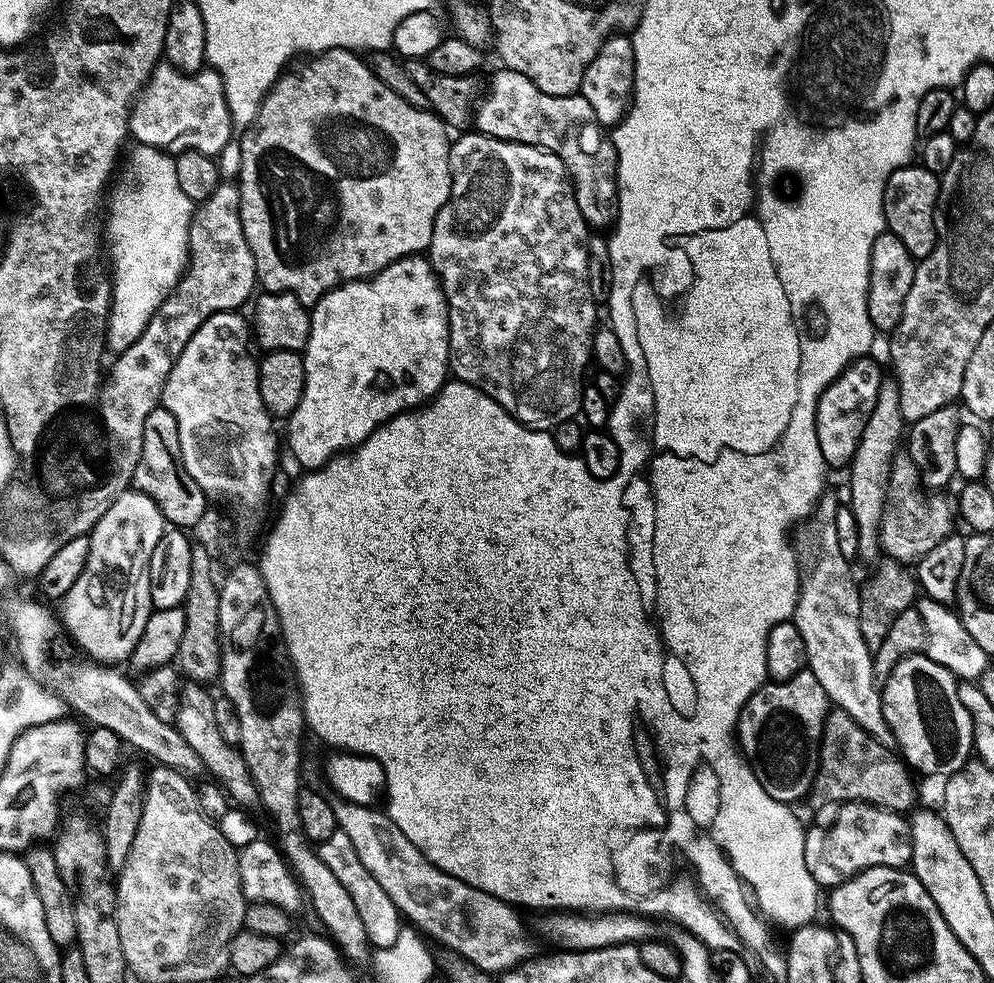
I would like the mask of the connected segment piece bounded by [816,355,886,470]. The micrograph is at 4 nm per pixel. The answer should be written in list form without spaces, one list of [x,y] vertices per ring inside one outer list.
[[[871,355],[862,356],[849,364],[838,379],[826,386],[816,404],[818,447],[822,449],[822,458],[829,469],[844,470],[851,465],[854,450],[858,450],[858,442],[862,438],[862,430],[866,430],[870,410],[874,410],[874,402],[878,402],[878,386],[886,376],[880,373],[879,366],[872,359]]]

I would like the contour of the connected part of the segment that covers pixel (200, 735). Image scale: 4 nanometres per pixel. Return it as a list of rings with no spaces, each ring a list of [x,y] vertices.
[[[185,679],[183,681],[184,685],[178,688],[178,703],[175,707],[175,717],[174,723],[176,729],[182,734],[182,738],[186,738],[186,742],[190,742],[191,748],[194,750],[194,754],[198,754],[201,765],[205,769],[209,768],[213,772],[215,779],[219,781],[221,785],[226,789],[227,795],[231,797],[237,805],[248,806],[244,804],[257,803],[258,797],[256,794],[256,787],[252,784],[252,775],[250,770],[246,766],[244,757],[240,755],[239,747],[228,744],[220,734],[218,734],[218,726],[214,722],[214,696],[213,693],[208,693],[203,683]]]

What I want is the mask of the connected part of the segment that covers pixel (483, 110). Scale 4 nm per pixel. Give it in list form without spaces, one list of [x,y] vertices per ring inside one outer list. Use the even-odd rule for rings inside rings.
[[[501,67],[500,72],[496,72],[492,76],[492,81],[488,84],[488,93],[480,100],[480,105],[475,105],[474,108],[474,128],[475,131],[480,132],[484,136],[493,136],[499,140],[509,140],[515,144],[529,144],[535,148],[543,148],[545,152],[553,152],[556,157],[562,162],[562,166],[568,172],[568,178],[572,181],[572,189],[576,195],[576,201],[578,202],[578,210],[582,210],[582,218],[593,229],[604,228],[607,229],[614,220],[614,209],[616,207],[616,151],[612,145],[611,139],[606,135],[605,129],[601,125],[597,124],[592,111],[590,110],[590,102],[586,102],[586,98],[579,94],[575,96],[551,96],[546,94],[542,90],[538,90],[538,86],[534,86],[534,82],[530,82],[528,78],[522,74],[518,74],[514,70],[510,70],[506,67]]]

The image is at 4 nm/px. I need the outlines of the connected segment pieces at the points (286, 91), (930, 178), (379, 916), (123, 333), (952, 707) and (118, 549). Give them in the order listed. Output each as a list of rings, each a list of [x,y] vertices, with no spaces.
[[[331,48],[328,52],[313,55],[309,64],[301,66],[297,72],[288,70],[276,81],[271,92],[264,97],[258,114],[250,127],[243,129],[240,140],[240,221],[254,254],[256,279],[265,292],[289,292],[305,306],[317,304],[331,288],[348,284],[352,280],[366,280],[379,274],[386,266],[407,256],[427,253],[430,238],[434,234],[434,222],[438,210],[450,198],[452,171],[450,170],[449,129],[435,112],[428,108],[410,105],[379,80],[367,59],[344,48]]]
[[[909,166],[894,170],[884,187],[884,223],[887,231],[902,238],[902,246],[910,250],[917,261],[928,257],[936,245],[936,196],[940,193],[940,182],[937,173],[922,166]]]
[[[337,830],[334,834],[330,834],[330,838],[326,838],[326,842],[319,844],[318,851],[322,862],[326,862],[326,866],[330,866],[334,878],[338,878],[338,882],[342,882],[342,886],[350,894],[350,899],[354,902],[354,906],[366,926],[366,934],[370,934],[373,949],[394,946],[394,942],[398,942],[402,927],[400,911],[396,909],[394,902],[390,902],[386,890],[382,890],[382,886],[378,886],[374,874],[370,874],[370,870],[366,870],[366,866],[362,864],[362,858],[358,858],[358,850],[354,850],[350,838],[344,832]]]
[[[140,144],[136,152],[136,185],[120,200],[120,209],[112,216],[112,312],[108,316],[108,342],[111,349],[116,344],[129,346],[139,338],[152,315],[172,293],[188,264],[188,231],[194,211],[194,201],[186,198],[182,186],[178,186],[178,174],[174,170],[175,159],[161,148]]]
[[[917,654],[902,658],[902,662],[894,666],[880,688],[880,705],[896,739],[899,755],[913,773],[947,778],[967,764],[973,755],[972,719],[966,706],[962,706],[962,698],[958,698],[958,681],[950,670],[946,670],[946,666],[938,666],[938,662],[934,662],[929,656]]]
[[[139,490],[123,492],[114,506],[98,518],[88,536],[90,554],[86,554],[86,566],[82,566],[78,582],[62,597],[63,627],[70,636],[72,631],[71,639],[85,657],[112,666],[120,662],[116,660],[127,661],[138,646],[146,618],[154,610],[148,573],[150,554],[154,554],[154,546],[158,546],[158,538],[165,530],[166,521],[158,506]]]

